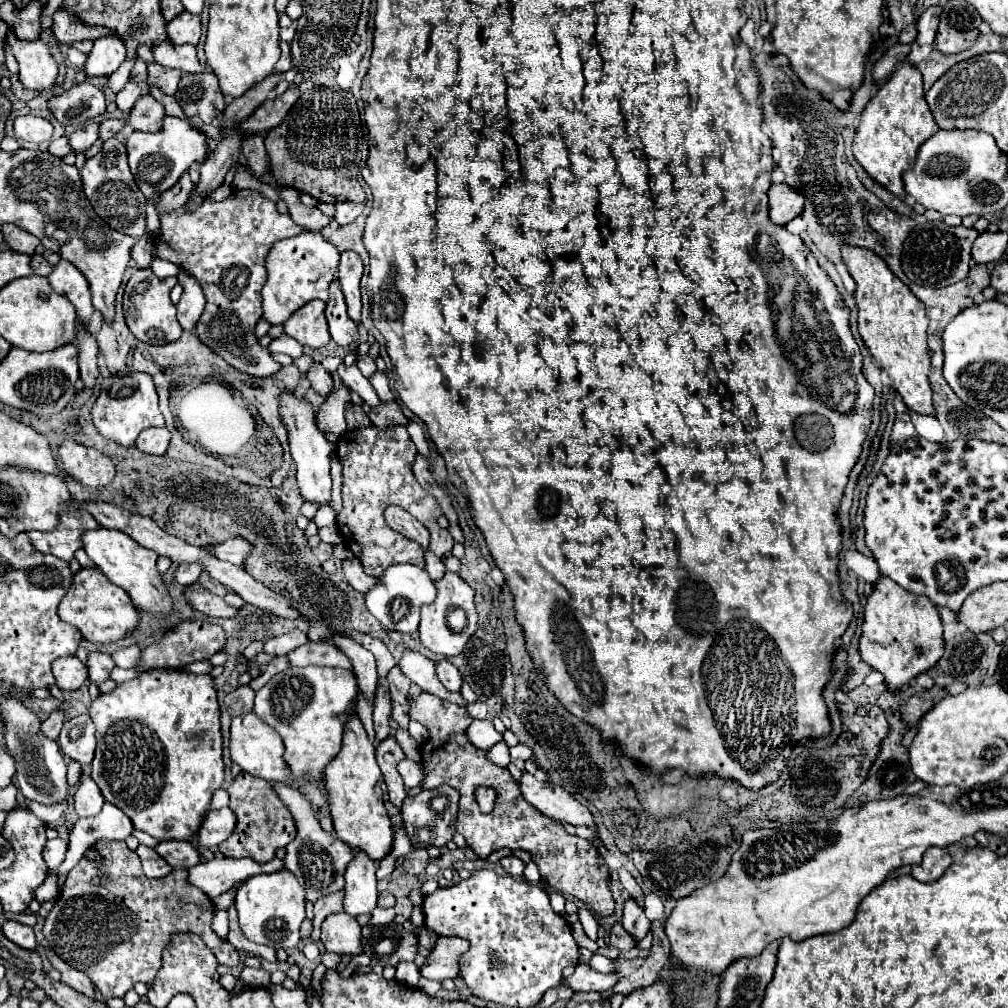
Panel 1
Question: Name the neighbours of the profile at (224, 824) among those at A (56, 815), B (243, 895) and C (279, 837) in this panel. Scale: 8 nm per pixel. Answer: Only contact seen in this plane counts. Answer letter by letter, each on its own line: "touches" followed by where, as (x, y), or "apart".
A: apart
B: apart
C: touches (233, 829)

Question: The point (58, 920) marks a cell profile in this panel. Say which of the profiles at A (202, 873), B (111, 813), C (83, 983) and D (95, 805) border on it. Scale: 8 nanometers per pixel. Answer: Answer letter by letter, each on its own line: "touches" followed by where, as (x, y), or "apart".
A: touches (196, 886)
B: touches (107, 840)
C: touches (71, 965)
D: apart

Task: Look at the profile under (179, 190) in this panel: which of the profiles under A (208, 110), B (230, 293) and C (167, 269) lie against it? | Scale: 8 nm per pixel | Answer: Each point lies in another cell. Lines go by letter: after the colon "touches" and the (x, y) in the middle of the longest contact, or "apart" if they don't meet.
A: apart
B: touches (174, 208)
C: apart

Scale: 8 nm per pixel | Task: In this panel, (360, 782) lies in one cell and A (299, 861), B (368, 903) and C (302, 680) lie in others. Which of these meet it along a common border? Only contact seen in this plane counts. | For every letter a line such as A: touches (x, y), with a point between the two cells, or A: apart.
A: touches (343, 840)
B: touches (366, 854)
C: touches (341, 743)

